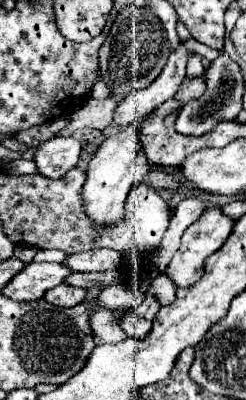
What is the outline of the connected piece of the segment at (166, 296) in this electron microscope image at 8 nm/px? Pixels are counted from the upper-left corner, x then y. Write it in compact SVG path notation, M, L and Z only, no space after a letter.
M160 274L160 276L152 282L150 290L158 292L158 298L160 298L160 304L162 304L162 302L172 302L174 292L176 292L176 286L174 286L174 282L172 282L166 274Z

